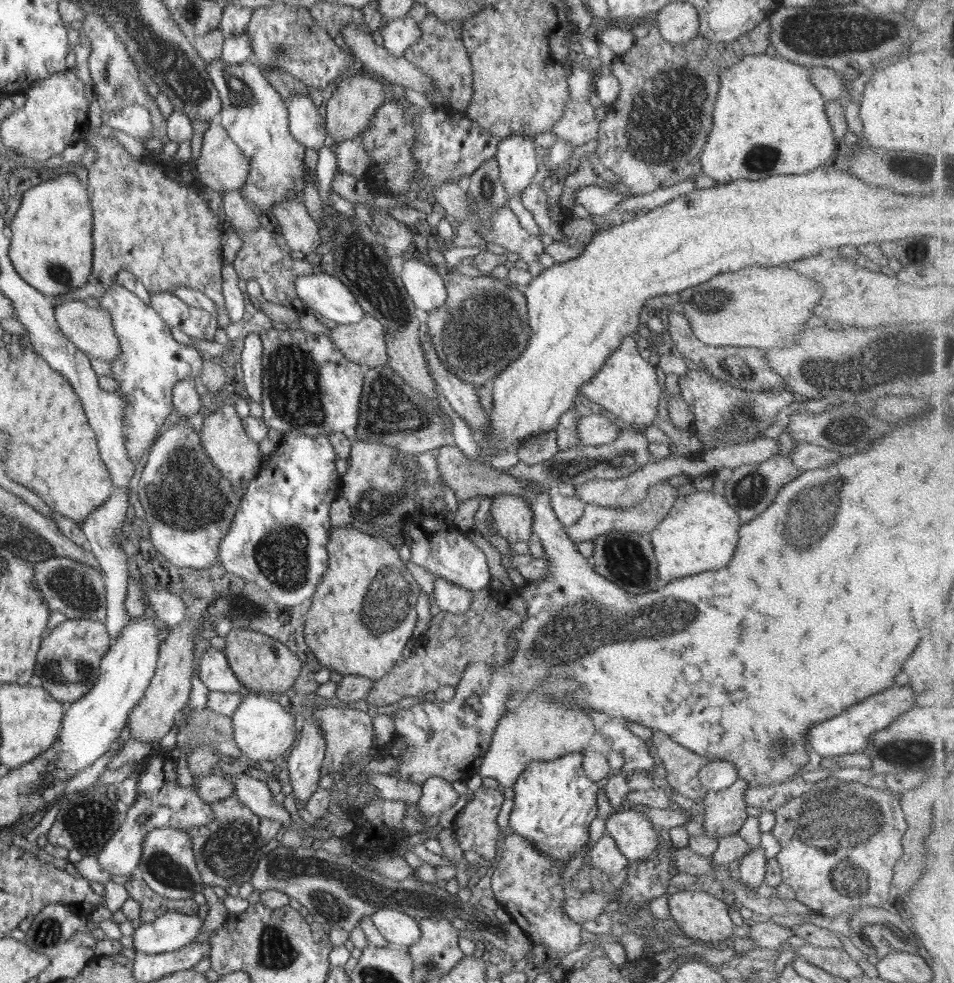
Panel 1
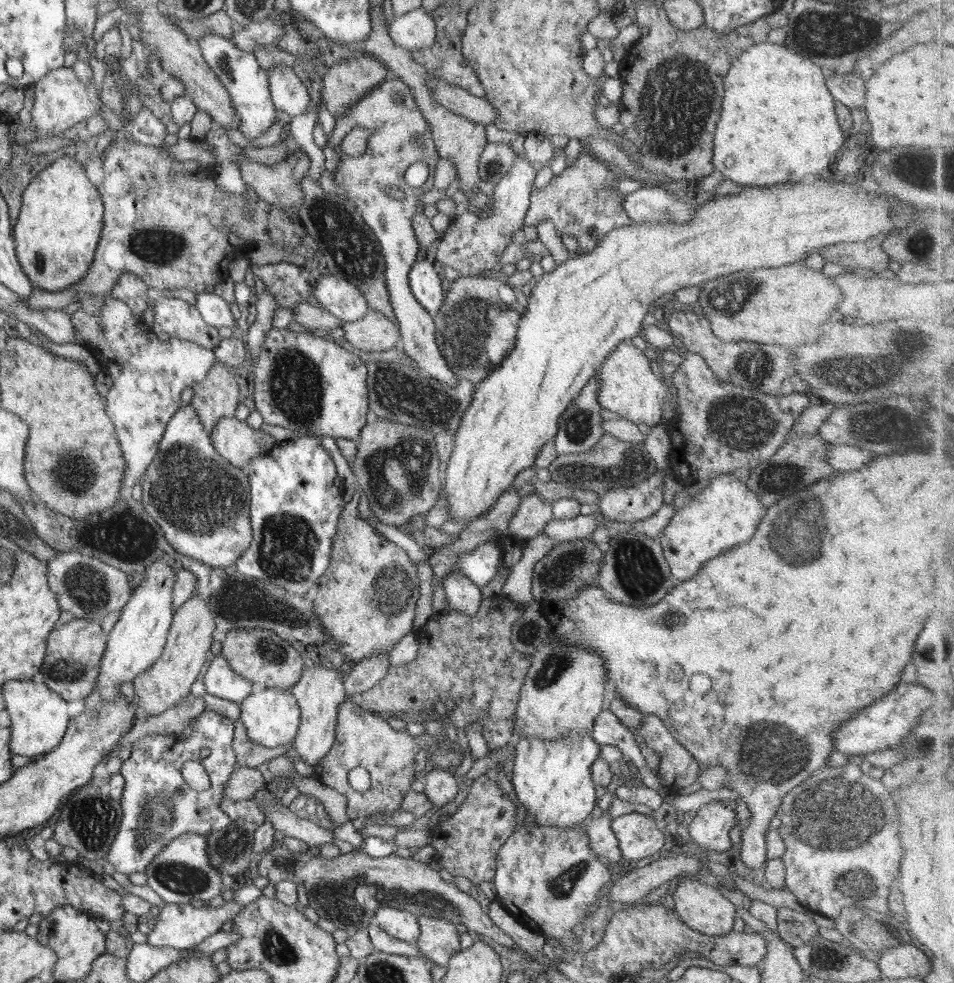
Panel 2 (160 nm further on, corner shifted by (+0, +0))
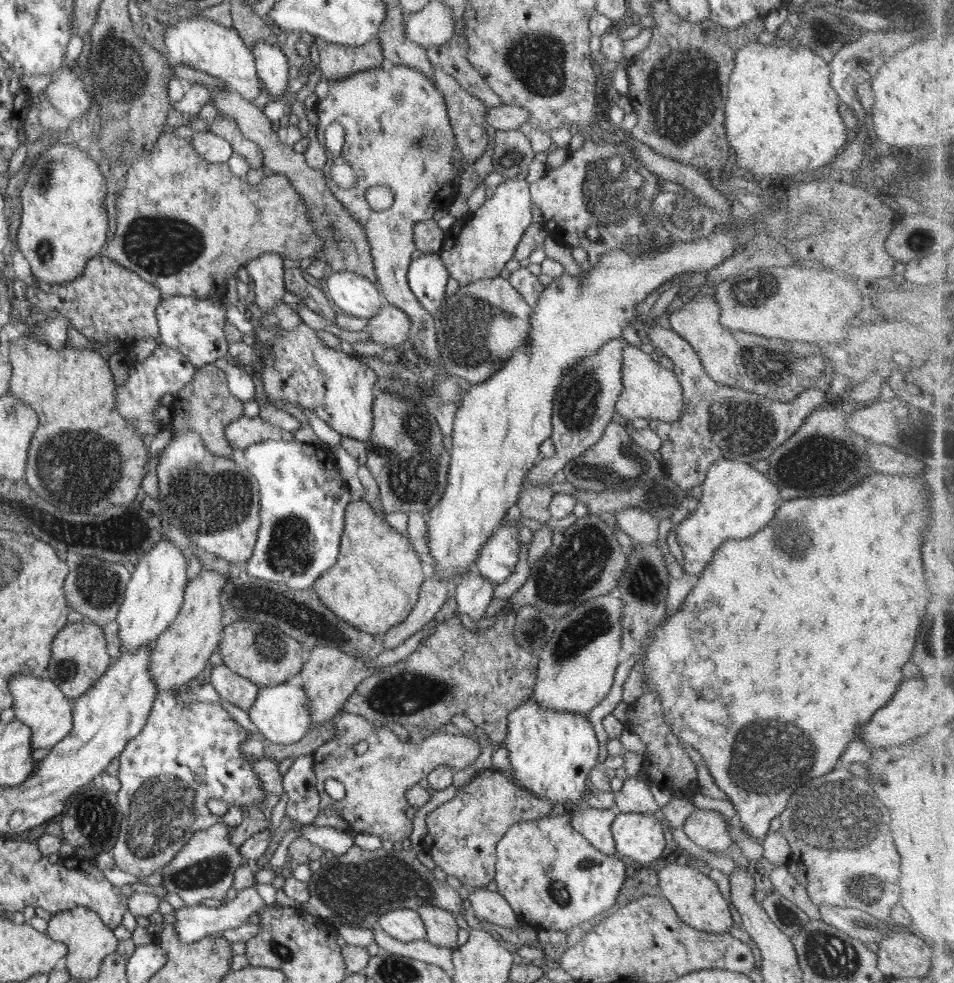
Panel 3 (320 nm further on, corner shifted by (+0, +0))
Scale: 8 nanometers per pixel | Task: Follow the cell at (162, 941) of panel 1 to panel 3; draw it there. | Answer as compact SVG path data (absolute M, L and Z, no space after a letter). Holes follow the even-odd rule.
M254 886L237 891L234 897L228 897L219 907L208 907L203 904L196 906L185 905L176 911L175 927L179 936L185 943L200 941L206 936L216 935L228 929L235 929L248 922L252 914L257 914L259 910L267 906L262 897L258 895Z

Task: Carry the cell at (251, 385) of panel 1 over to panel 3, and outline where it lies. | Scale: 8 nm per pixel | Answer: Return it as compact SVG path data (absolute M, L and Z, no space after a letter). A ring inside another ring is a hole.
M265 253L246 264L249 276L255 280L256 302L262 311L262 317L271 308L282 301L285 291L284 259L275 253Z

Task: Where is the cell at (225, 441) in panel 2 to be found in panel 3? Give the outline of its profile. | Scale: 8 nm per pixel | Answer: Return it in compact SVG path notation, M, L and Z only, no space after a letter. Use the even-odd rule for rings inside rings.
M243 415L233 420L225 428L225 437L231 442L233 450L244 452L245 448L270 439L294 440L294 435L284 429L264 421L260 415L248 417Z

